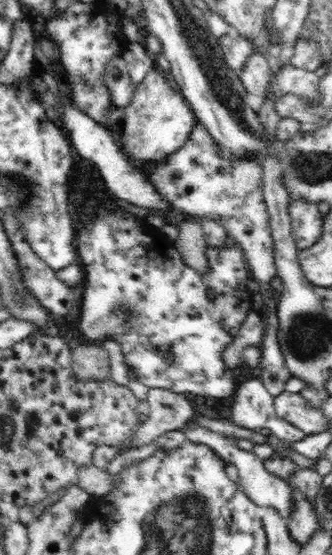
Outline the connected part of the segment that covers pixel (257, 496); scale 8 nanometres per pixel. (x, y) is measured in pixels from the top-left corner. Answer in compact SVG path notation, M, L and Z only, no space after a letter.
M194 418L190 419L183 426L182 431L187 437L187 441L204 444L216 452L224 462L231 462L235 469L235 479L240 479L242 492L250 497L252 502L261 507L276 508L276 511L284 519L287 519L292 514L292 508L294 508L292 489L282 479L276 477L274 474L268 473L264 469L262 458L258 458L252 451L247 452L246 450L242 450L242 448L238 448L234 440L225 438L222 433L216 433L202 425L198 425L194 421Z

